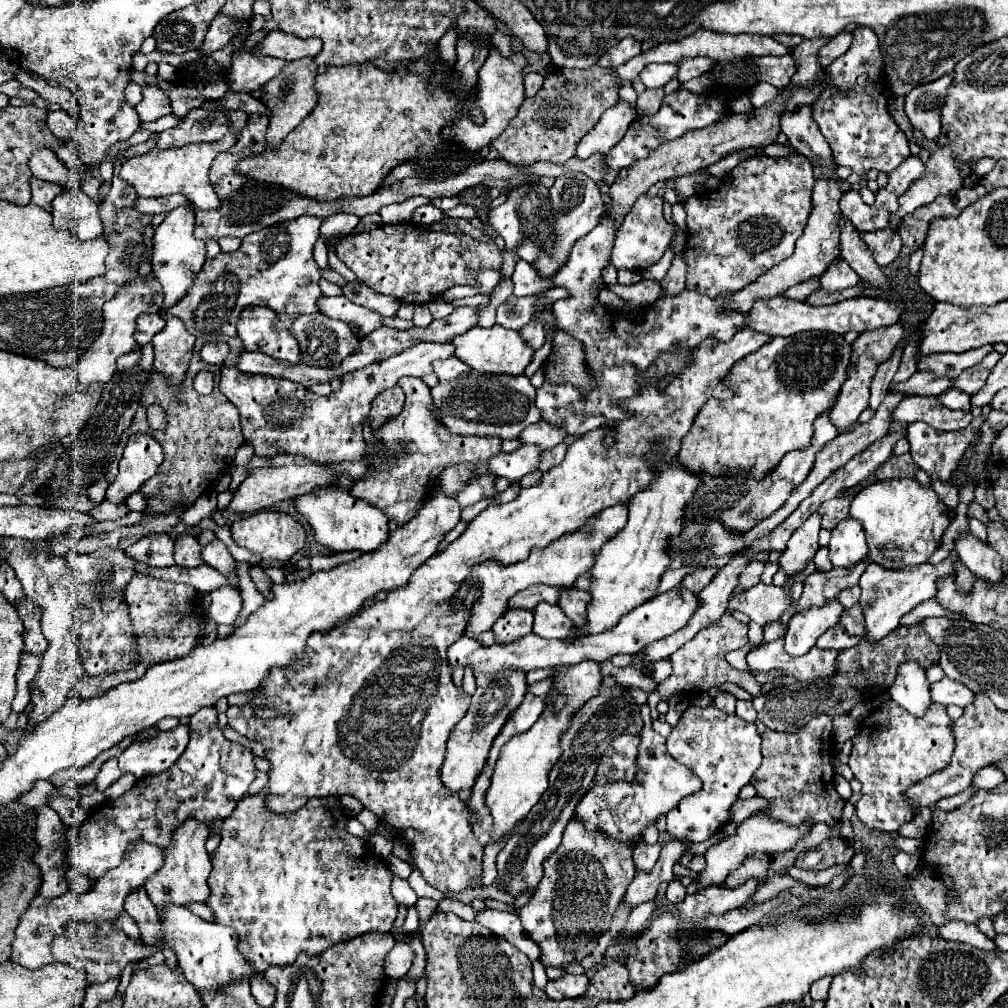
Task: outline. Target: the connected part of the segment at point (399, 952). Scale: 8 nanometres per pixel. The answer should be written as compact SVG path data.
M396 941L396 945L392 947L392 951L386 955L384 959L384 971L390 979L402 979L414 959L414 951L410 949L408 943L404 941Z

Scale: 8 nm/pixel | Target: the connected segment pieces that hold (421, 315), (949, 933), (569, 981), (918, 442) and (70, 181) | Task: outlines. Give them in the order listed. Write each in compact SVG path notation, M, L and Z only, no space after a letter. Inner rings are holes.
M416 305L416 315L412 319L414 327L428 327L432 323L432 315L426 305Z
M950 921L938 927L938 935L946 941L962 941L978 949L996 949L992 939L988 939L976 925L968 925L964 921Z
M566 973L560 979L548 981L546 985L546 995L550 999L576 999L580 995L584 995L588 989L588 977L586 975L572 975Z
M912 423L912 425L908 425L906 439L910 443L910 455L922 471L926 471L930 477L950 481L952 473L956 471L958 463L962 461L966 449L974 443L978 433L980 433L980 429L976 429L976 427L966 427L960 431L938 431L934 427L930 427L928 423Z
M46 147L40 149L40 151L36 151L36 155L32 155L30 169L32 169L34 177L44 179L44 181L50 181L50 183L56 183L56 185L62 185L66 189L80 191L80 187L82 187L74 177L70 177L68 169L54 155L54 151L50 151Z

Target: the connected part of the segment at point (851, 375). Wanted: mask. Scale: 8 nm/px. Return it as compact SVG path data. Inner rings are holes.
M896 323L896 325L890 325L890 327L880 327L880 329L874 329L874 331L866 331L862 333L856 341L854 341L854 355L852 355L852 365L848 369L848 377L840 389L840 395L836 399L836 405L834 409L828 413L830 421L838 427L838 431L844 431L848 427L852 427L858 419L858 415L868 407L868 397L870 397L870 381L876 373L876 367L888 359L888 355L892 355L892 349L902 341L904 337L904 325L902 323Z

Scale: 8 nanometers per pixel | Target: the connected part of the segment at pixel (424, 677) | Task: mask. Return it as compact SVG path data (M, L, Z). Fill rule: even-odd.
M746 323L730 341L706 339L706 341L700 343L700 347L696 347L694 351L680 351L680 353L664 351L664 353L660 353L660 357L658 357L646 371L642 371L642 373L644 373L644 375L642 375L642 385L644 385L644 387L640 387L640 391L638 391L634 397L624 399L624 403L620 401L620 409L624 409L624 411L630 415L628 419L622 419L622 421L616 421L616 423L608 423L608 425L604 425L604 427L598 427L598 429L594 429L594 431L578 437L572 445L568 445L566 457L564 457L564 461L562 461L560 465L556 465L556 467L552 467L550 471L542 473L542 477L540 477L540 481L538 481L536 485L526 487L526 489L522 487L520 493L518 493L518 497L516 497L514 501L504 503L504 505L490 505L486 511L478 513L478 515L474 517L474 521L468 525L468 529L466 529L456 541L452 541L444 551L440 551L438 555L434 555L424 567L420 567L420 571L414 571L414 573L412 573L412 579L410 579L410 583L408 583L406 587L388 591L388 595L386 595L384 601L376 601L376 603L372 603L370 607L364 607L362 611L356 611L356 615L344 619L344 623L338 623L336 627L332 627L332 629L328 629L328 631L316 631L316 633L312 633L312 635L308 637L306 647L304 647L304 655L302 655L300 659L296 659L296 663L290 663L288 667L272 667L272 671L268 673L268 679L264 679L264 683L258 687L258 691L254 693L254 697L252 697L250 703L230 705L228 711L226 711L226 715L228 715L228 725L230 725L234 731L238 731L240 735L248 737L250 741L262 743L264 755L266 755L266 759L270 761L268 793L266 793L266 799L264 799L264 801L266 801L266 807L268 807L272 813L282 815L282 813L292 813L292 811L300 809L300 807L302 807L308 799L312 799L312 797L328 797L328 795L340 797L340 795L348 793L348 795L352 795L352 797L356 797L368 811L376 813L382 823L394 827L394 831L396 831L400 837L406 839L404 845L406 845L406 849L408 849L410 855L412 855L414 867L422 873L422 877L424 877L432 887L436 887L436 889L440 889L440 891L444 891L444 893L448 893L448 891L452 891L452 893L454 893L454 891L464 891L464 889L470 885L470 879L480 877L484 847L482 847L480 841L474 837L472 829L468 829L468 817L470 817L468 805L466 805L466 803L442 803L442 801L448 799L452 793L450 793L450 789L448 789L448 787L442 783L442 779L440 779L440 767L442 767L442 761L444 761L444 755L446 755L448 735L450 735L450 731L454 729L454 725L466 715L468 705L470 705L470 695L464 693L464 689L458 689L458 687L454 685L454 681L452 681L452 669L450 669L448 655L446 655L448 647L450 647L452 643L456 643L456 639L460 639L460 637L464 635L464 629L466 629L468 619L470 619L470 615L472 615L472 605L480 599L480 591L478 591L474 585L470 585L470 587L468 587L468 593L466 593L458 603L452 605L456 593L460 591L460 585L462 585L462 583L468 585L468 583L474 579L474 577L470 575L470 569L472 569L474 565L482 563L482 561L496 559L496 561L502 561L502 563L506 563L506 565L516 563L516 561L524 561L524 559L530 555L530 549L534 549L534 547L544 549L544 547L548 547L552 541L556 541L556 539L560 539L562 535L566 535L566 533L578 529L580 525L584 525L592 515L600 513L602 509L612 507L612 505L619 503L628 503L630 497L632 497L638 489L644 489L644 487L648 485L648 479L652 479L652 471L650 471L648 465L642 461L642 453L648 453L648 451L650 451L652 439L654 439L654 441L658 439L658 443L666 449L666 459L672 459L672 457L680 451L680 443L672 443L672 445L670 445L668 439L682 439L682 437L690 431L696 413L700 411L700 407L702 407L708 399L712 399L712 397L730 399L734 391L732 391L724 381L728 379L728 373L730 373L732 365L738 363L738 361L742 361L746 355L758 351L758 349L760 349L762 345L766 345L770 339L772 339L770 335L758 333L758 331L754 331L754 329ZM666 377L670 377L668 387L664 387L664 389L658 387L658 389L656 389L656 383L660 383L660 379L666 379ZM608 429L612 429L612 439L614 439L610 445L604 443L604 437L606 437ZM430 677L436 677L436 683L430 683ZM256 707L276 709L276 711L280 711L282 715L280 715L280 717L272 717L272 719L260 719L260 717L256 717Z

